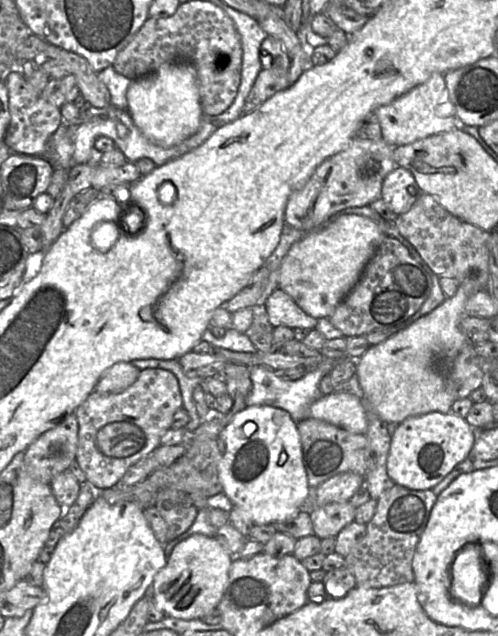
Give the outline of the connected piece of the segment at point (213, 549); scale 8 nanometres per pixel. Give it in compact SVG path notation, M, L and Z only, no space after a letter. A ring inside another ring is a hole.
M193 534L180 542L153 581L150 594L166 616L182 620L200 620L213 611L227 588L232 556L214 537Z

